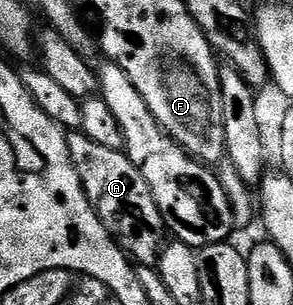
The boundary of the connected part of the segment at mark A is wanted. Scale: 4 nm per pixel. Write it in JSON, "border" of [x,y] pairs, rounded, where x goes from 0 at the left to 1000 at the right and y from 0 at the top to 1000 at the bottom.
{"border":[[[229,436],[225,469],[246,538],[259,551],[259,577],[273,577],[273,603],[294,633],[294,652],[317,669],[375,777],[461,862],[526,872],[570,790],[573,757],[546,708],[546,682],[532,682],[519,616],[505,616],[505,590],[478,577],[464,538],[451,538],[430,502],[416,492],[355,485],[297,439]]]}

